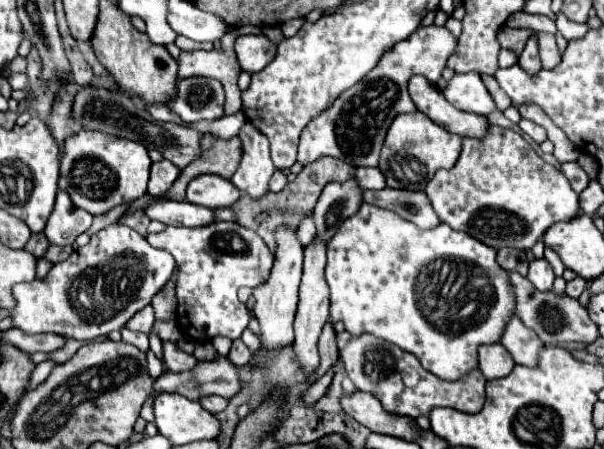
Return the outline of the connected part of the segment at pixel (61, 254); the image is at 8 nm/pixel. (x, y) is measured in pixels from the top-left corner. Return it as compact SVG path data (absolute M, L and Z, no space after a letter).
M50 245L45 254L45 258L47 258L47 260L51 260L51 262L59 262L59 258L61 258L61 260L65 260L69 253L70 250L68 248L64 249L64 247Z

